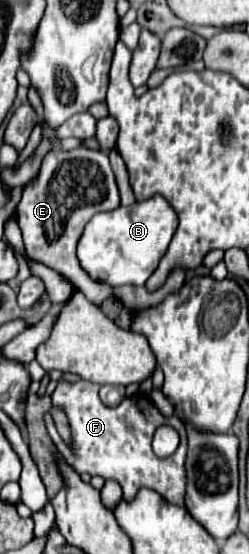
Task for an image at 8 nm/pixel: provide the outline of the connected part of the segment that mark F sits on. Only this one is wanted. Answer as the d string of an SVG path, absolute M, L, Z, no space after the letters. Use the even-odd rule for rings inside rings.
M59 379L57 389L51 395L51 401L55 407L61 407L67 411L69 423L71 423L71 435L73 435L73 449L63 443L59 437L55 423L49 413L45 413L45 425L49 431L49 437L53 439L59 453L65 457L65 461L77 471L77 473L89 473L91 477L99 475L103 479L113 479L121 485L123 497L127 501L133 501L137 491L141 487L149 487L157 491L161 497L165 497L173 505L185 507L185 457L187 457L187 431L183 421L177 415L165 417L159 413L159 409L153 405L149 395L137 393L129 399L125 399L117 407L107 407L99 399L99 385L87 383L87 381L75 381L69 383L65 379ZM161 425L171 425L181 435L181 443L177 451L171 457L157 457L151 449L153 433Z

